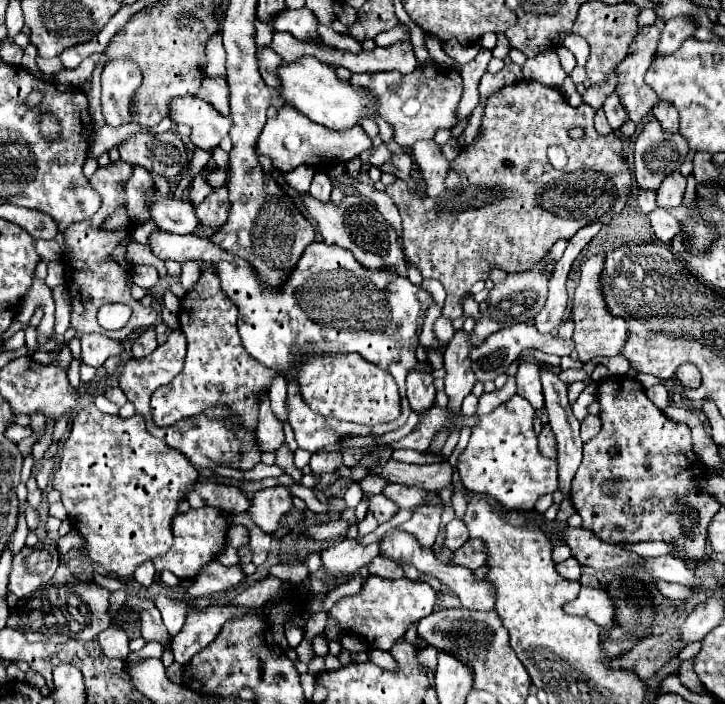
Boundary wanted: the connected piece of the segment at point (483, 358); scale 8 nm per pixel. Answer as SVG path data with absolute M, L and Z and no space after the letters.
M515 324L511 328L503 328L495 334L491 334L481 346L475 346L475 350L471 352L471 358L473 358L473 370L477 374L477 380L481 382L489 382L489 380L495 380L499 374L505 374L505 370L509 368L511 362L515 362L519 358L521 352L525 352L527 348L535 348L535 350L541 350L541 352L547 352L547 354L557 354L557 356L569 356L573 352L573 340L563 340L563 338L557 338L553 334L539 334L535 326L529 326L529 324Z

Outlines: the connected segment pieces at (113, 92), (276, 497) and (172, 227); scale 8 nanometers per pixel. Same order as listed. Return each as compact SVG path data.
M127 60L109 62L101 72L101 106L105 122L113 128L133 122L135 92L141 86L141 72Z
M278 485L255 493L249 516L265 532L275 534L279 520L293 508L293 494L285 486Z
M155 190L151 196L151 218L161 230L173 234L193 234L199 230L199 218L195 216L195 208L189 200L159 196Z

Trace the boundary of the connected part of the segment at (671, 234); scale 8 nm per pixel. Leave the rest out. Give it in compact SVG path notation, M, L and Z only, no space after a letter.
M663 208L653 210L653 212L649 214L649 218L651 218L651 226L653 226L653 230L655 230L655 236L657 236L659 240L663 240L665 244L669 244L669 242L679 234L679 230L681 230L679 220L677 220L675 216L671 216L671 214L669 214L667 210L663 210Z

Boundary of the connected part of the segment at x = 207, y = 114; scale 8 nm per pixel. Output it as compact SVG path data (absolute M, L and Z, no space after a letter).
M193 96L175 98L171 102L171 118L177 124L191 126L191 142L207 152L213 152L231 128L231 118L221 116L211 104Z

